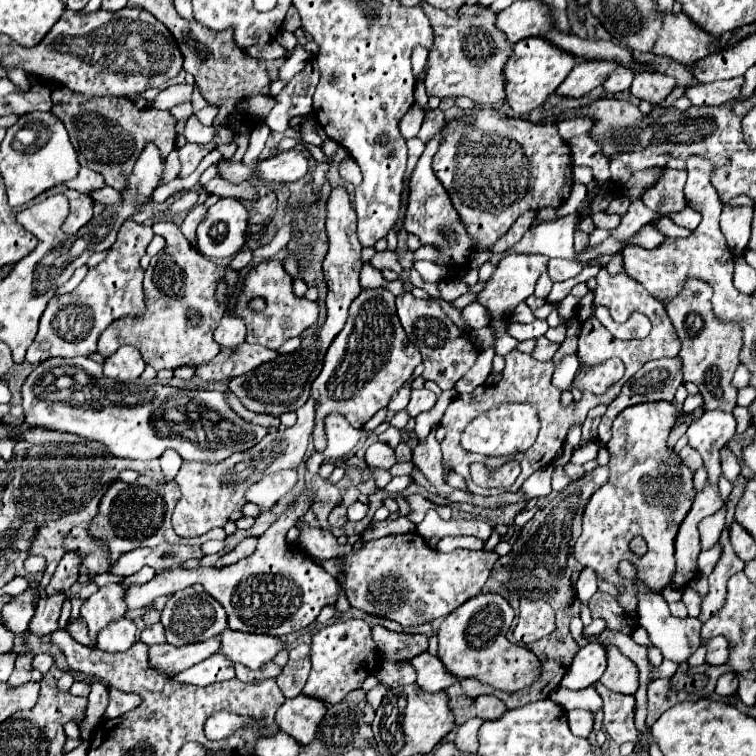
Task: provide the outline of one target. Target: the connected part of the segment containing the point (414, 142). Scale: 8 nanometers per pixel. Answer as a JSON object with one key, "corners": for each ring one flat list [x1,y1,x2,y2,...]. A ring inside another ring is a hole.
{"corners":[[411,138,411,140,407,140,407,148,409,148,409,170,406,170,405,181,411,176,415,164,417,164,417,158,423,154,425,144,419,138]]}

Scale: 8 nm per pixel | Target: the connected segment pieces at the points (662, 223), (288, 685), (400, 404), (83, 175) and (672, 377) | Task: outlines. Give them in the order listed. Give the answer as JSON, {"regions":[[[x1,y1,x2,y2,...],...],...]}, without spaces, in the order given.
{"regions":[[[663,217,658,219,655,222,655,227,666,237,681,237,686,238,691,234,691,231,677,226,671,219,668,217]],[[299,644,295,648,289,650,289,664,283,668,281,676,277,678,277,684,283,692,285,698,293,698,297,694,301,694,307,676,311,670,311,662,309,662,309,644]],[[401,388,399,392,393,394,393,398,391,398,391,402,389,402,387,408,389,408,391,412,399,412,399,410,403,410,403,408,407,406,407,402,409,402,409,390]],[[81,168,81,170,79,170,79,174,77,174,77,178,69,180,69,182,67,182,67,186,69,186,69,188,75,188,77,192,89,194,89,192,93,192,93,190,103,188,103,186,105,186,105,182,103,182,103,178,101,178,97,172,87,170,87,168]],[[661,358,661,360,647,362,633,378,629,378,625,382,625,388,621,390,621,394,609,404,609,410,601,418,597,429,600,442,603,442,603,444,609,442,611,438,611,422,621,410,625,410,627,406,633,406,633,404,641,404,641,402,655,402,655,400,669,400,671,402,675,398,675,390,681,386,681,382,683,382,683,374,681,374,679,358]]]}

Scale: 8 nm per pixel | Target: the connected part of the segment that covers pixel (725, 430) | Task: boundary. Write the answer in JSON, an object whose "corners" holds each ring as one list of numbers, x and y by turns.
{"corners":[[707,410,685,432,689,446,695,448,705,462,709,484,719,482,719,476,721,476,719,450,729,442,729,438,733,438,735,428,737,428,737,420,733,413]]}

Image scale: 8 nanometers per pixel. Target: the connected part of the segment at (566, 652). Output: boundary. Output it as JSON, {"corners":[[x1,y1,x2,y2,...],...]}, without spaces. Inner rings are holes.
{"corners":[[597,466,593,472,589,472,583,478,565,486,551,502,545,502,543,508,521,528,521,534,513,542,511,552,501,556,495,562,493,572,491,572,489,580,485,582,485,588,481,590,481,592,501,594,503,598,509,600,509,604,515,610,517,610,521,598,545,598,553,606,555,616,557,616,555,632,551,632,549,636,545,636,537,642,531,642,527,646,541,660,543,676,533,686,513,692,513,694,501,692,489,684,481,684,481,682,477,682,477,678,463,678,461,688,467,696,477,698,481,694,491,694,491,696,501,698,507,708,525,706,525,704,541,698,541,682,559,682,561,674,565,672,565,668,569,666,573,656,579,652,579,646,573,640,571,630,569,630,571,618,581,614,581,600,577,596,575,584,577,584,577,578,579,578,583,566,573,558,573,542,579,538,579,524,581,524,581,516,583,516,583,510,585,510,589,498,593,496,595,490,599,490,607,482,607,478,609,478,609,468]]}

